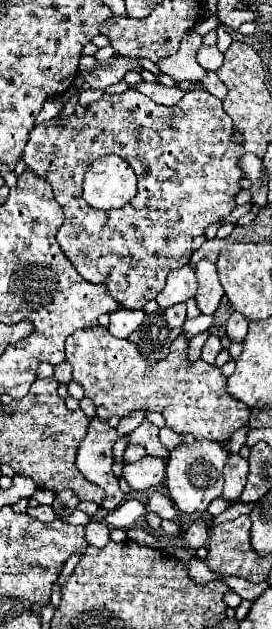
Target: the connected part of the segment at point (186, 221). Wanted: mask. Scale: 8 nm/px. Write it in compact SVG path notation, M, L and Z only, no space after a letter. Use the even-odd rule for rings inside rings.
M126 90L116 96L104 94L98 102L88 106L84 118L72 116L66 126L56 126L56 118L34 126L30 132L34 142L26 144L22 158L26 168L52 184L54 198L64 208L66 220L56 238L78 274L88 282L108 286L110 294L124 308L142 310L146 302L156 300L162 292L168 272L190 262L192 240L236 206L234 196L240 190L238 180L242 178L238 158L244 150L230 144L232 132L234 124L222 110L222 102L206 90L188 90L174 106L160 106L136 90ZM106 154L118 154L134 168L138 178L138 194L134 200L110 212L94 210L82 200L84 172L96 158Z

